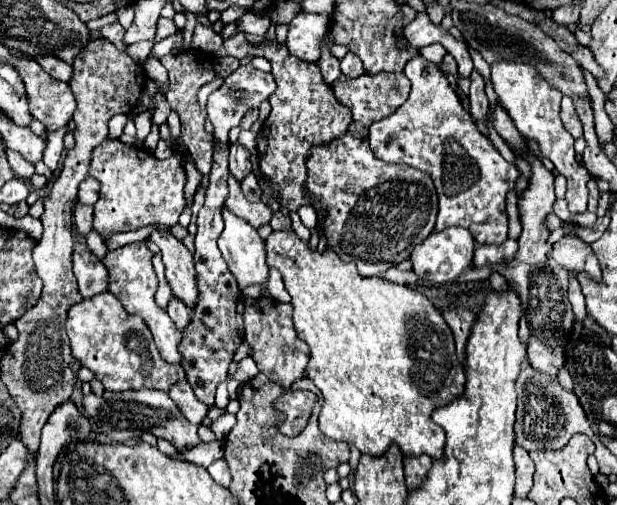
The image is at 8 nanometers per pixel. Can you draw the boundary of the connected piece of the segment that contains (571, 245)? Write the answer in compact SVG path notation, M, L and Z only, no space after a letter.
M563 236L563 240L559 240L553 246L551 256L557 264L565 266L567 270L575 270L577 274L585 270L595 280L599 280L599 276L601 276L599 262L597 262L591 246L585 244L583 240L579 240L577 236Z

